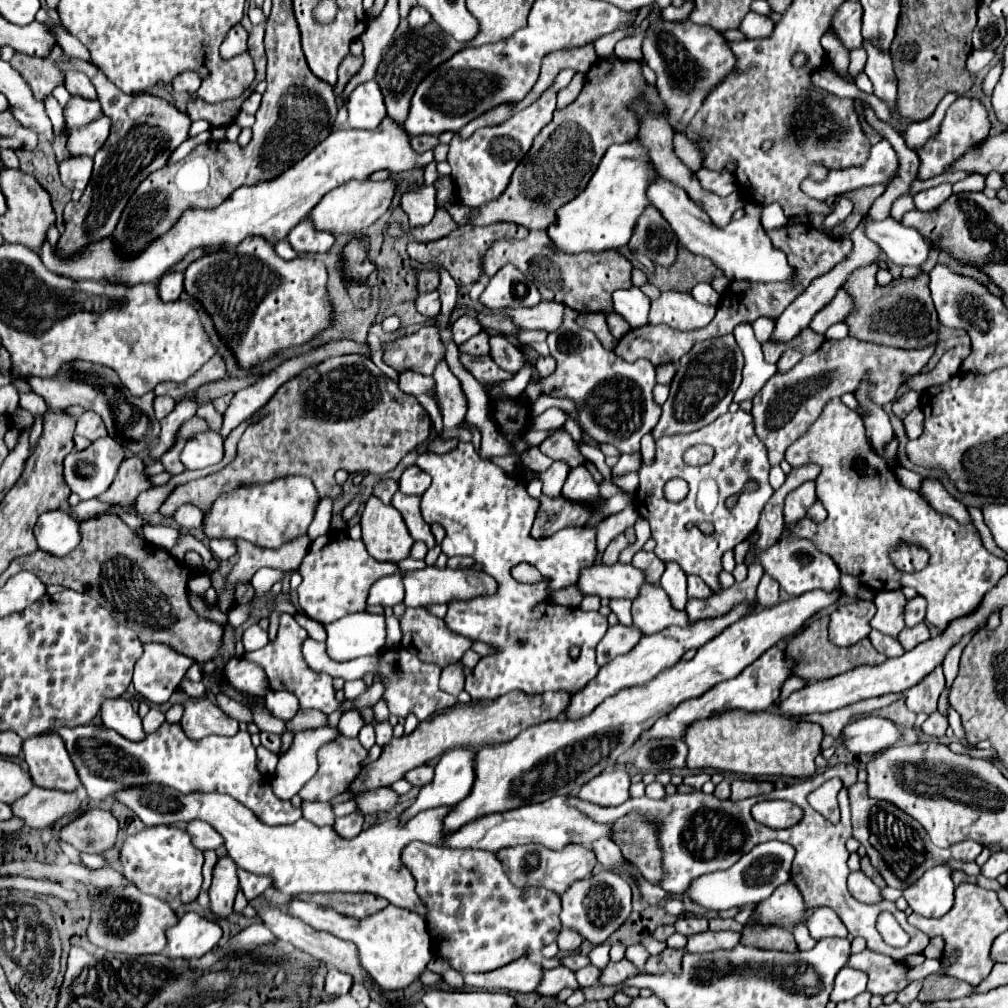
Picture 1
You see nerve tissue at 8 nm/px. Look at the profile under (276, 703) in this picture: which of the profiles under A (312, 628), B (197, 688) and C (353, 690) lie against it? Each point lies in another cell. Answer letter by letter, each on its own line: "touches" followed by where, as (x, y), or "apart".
A: apart
B: apart
C: apart

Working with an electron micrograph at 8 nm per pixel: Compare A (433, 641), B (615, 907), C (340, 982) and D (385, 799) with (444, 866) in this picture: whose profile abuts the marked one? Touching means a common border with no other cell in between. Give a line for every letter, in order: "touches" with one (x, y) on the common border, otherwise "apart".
A: apart
B: touches (559, 912)
C: apart
D: apart

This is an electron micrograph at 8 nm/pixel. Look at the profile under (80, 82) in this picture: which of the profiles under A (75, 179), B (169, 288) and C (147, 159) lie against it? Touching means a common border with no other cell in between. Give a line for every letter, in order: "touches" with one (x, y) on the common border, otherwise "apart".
A: apart
B: apart
C: touches (88, 79)

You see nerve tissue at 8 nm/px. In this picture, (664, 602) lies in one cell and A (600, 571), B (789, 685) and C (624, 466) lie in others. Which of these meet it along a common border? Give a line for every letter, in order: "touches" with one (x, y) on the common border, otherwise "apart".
A: touches (640, 591)
B: apart
C: apart

